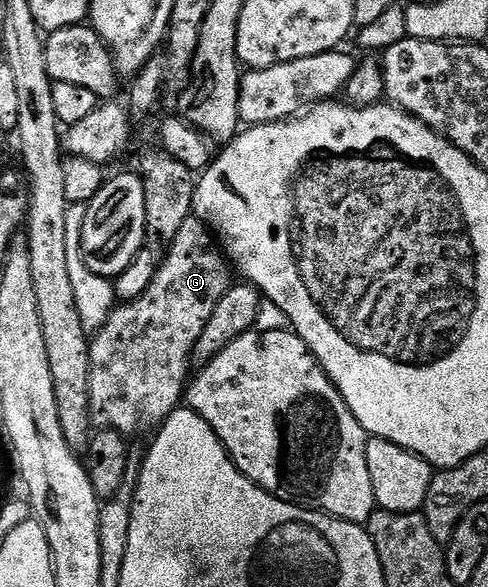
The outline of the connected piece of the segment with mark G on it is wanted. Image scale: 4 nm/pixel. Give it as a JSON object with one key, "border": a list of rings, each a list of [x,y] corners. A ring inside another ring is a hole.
{"border":[[[190,217],[182,221],[174,241],[167,244],[165,251],[168,252],[159,260],[156,275],[146,293],[131,302],[124,301],[113,307],[106,325],[94,332],[88,344],[88,397],[92,422],[97,428],[117,431],[125,437],[131,437],[135,431],[144,431],[147,427],[159,428],[168,414],[181,406],[190,383],[188,367],[193,364],[194,345],[198,337],[202,337],[202,329],[206,329],[206,321],[210,321],[214,305],[222,301],[234,283],[230,264],[216,236],[201,219]]]}

